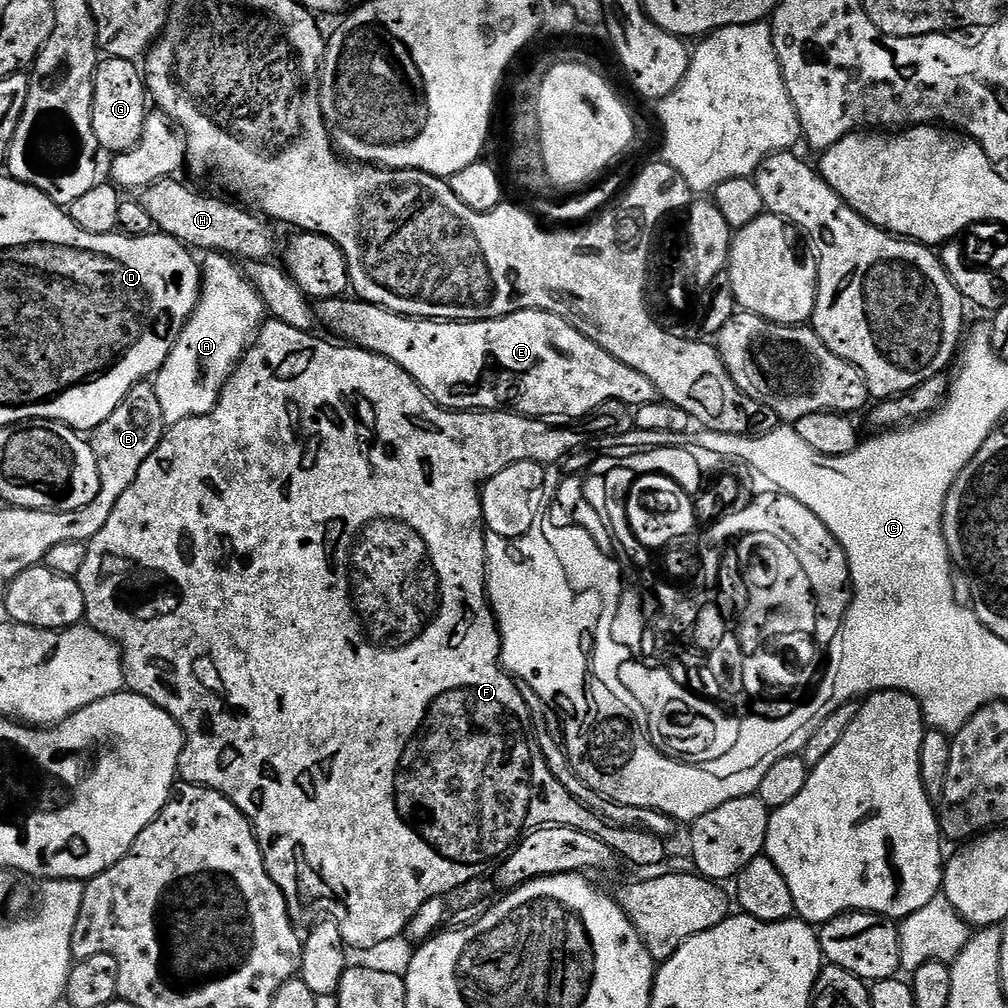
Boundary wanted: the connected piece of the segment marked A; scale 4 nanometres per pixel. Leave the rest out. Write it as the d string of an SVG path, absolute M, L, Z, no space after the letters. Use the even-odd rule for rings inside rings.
M210 252L203 259L198 306L154 377L162 418L168 426L214 410L224 383L232 376L266 320L266 309L258 290L254 290L233 257Z

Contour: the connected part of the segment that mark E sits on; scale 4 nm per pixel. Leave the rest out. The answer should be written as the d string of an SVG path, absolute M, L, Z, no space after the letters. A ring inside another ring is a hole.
M341 298L319 301L318 320L321 325L325 324L333 332L333 334L331 333L333 337L341 336L341 338L336 338L347 342L349 345L364 348L368 352L390 358L398 366L402 366L402 370L406 370L406 374L410 374L414 378L414 382L418 382L418 386L422 386L425 394L441 408L473 410L481 409L486 404L516 404L516 408L524 408L524 412L563 412L570 415L572 420L576 420L580 412L588 412L588 408L595 411L596 408L601 406L602 402L607 400L617 400L629 406L654 404L658 400L656 387L652 385L650 378L638 374L638 370L618 362L610 354L606 354L606 350L602 350L602 346L598 346L592 340L585 338L570 322L566 322L560 316L555 316L552 312L539 312L537 308L525 312L515 312L497 320L466 320L463 322L458 320L421 320L415 316L400 316L396 312L391 312L388 308L383 308L377 304L367 304L359 298Z

